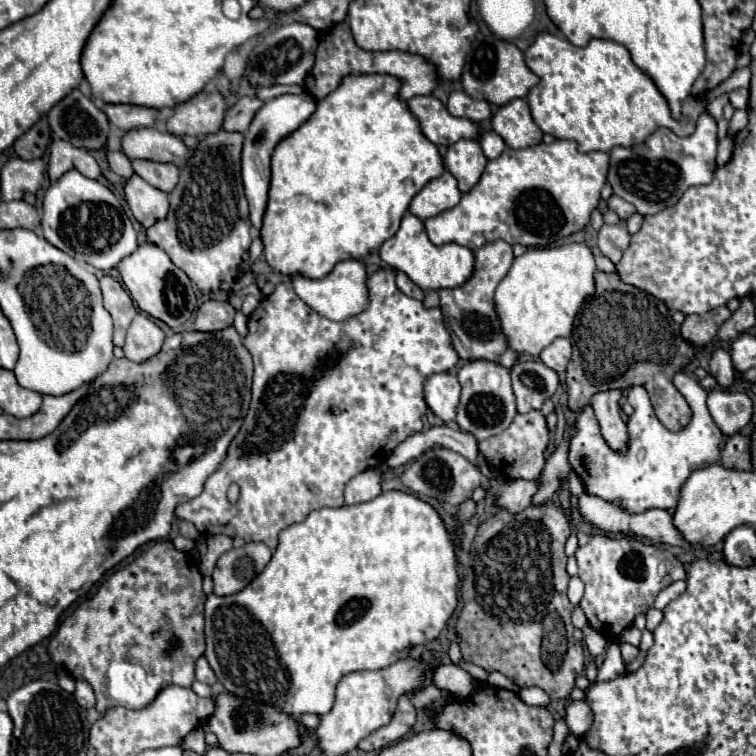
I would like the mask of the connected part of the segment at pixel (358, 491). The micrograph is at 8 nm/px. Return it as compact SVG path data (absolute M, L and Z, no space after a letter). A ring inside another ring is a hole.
M380 464L380 466L368 468L368 470L360 472L358 476L354 476L346 484L346 490L344 490L346 504L360 504L360 502L368 502L368 500L376 498L382 492L380 478L386 470L388 470L388 466Z

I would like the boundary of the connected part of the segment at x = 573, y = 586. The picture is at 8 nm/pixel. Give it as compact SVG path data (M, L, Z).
M578 576L570 578L570 586L568 586L568 598L570 598L570 602L572 602L574 606L578 606L578 602L580 602L580 598L582 598L582 594L584 594L584 584L582 584L582 580L580 580Z

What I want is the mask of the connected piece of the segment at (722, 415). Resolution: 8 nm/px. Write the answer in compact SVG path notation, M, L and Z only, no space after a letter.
M710 390L708 392L708 410L716 426L732 436L744 428L752 418L752 402L744 392L730 390Z

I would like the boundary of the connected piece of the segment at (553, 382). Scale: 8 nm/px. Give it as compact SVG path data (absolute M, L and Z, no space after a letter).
M520 360L510 368L512 388L518 404L518 412L532 408L540 410L542 402L558 388L558 374L546 368L540 360Z

